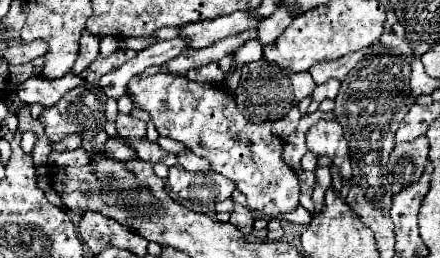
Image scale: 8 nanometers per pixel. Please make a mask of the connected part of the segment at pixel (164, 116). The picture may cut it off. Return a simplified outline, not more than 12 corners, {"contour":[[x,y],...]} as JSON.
{"contour":[[134,77],[162,137],[236,183],[248,209],[298,207],[272,123],[250,123],[224,87]]}

